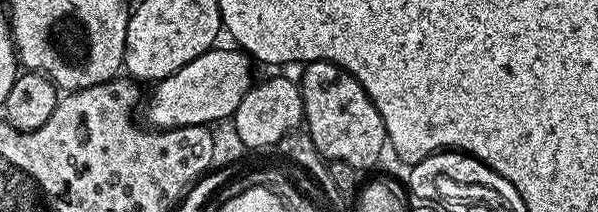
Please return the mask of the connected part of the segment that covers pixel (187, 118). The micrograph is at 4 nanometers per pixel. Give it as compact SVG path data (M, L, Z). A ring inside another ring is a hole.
M222 47L210 48L200 54L200 58L192 58L188 66L180 66L176 74L153 85L154 93L146 104L146 120L151 129L214 126L217 120L229 121L233 118L236 106L244 102L244 94L248 94L248 90L256 83L255 65L251 57L237 47Z

